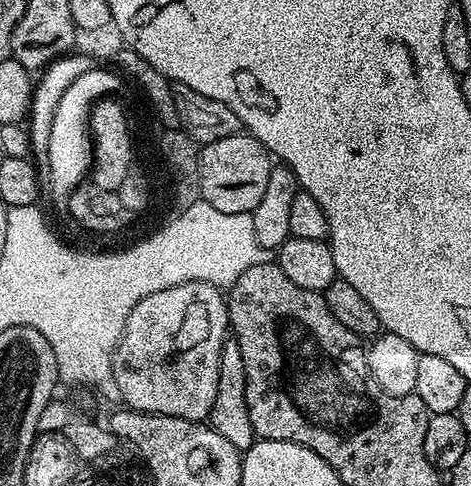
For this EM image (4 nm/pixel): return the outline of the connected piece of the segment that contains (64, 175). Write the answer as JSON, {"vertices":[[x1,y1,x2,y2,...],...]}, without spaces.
{"vertices":[[104,68,78,76,73,84,69,85,53,117,53,126,49,137,49,169,51,194,66,200,79,187,80,182,88,177,93,157,91,145,91,108,103,98,101,91,121,84,121,78,110,74]]}

